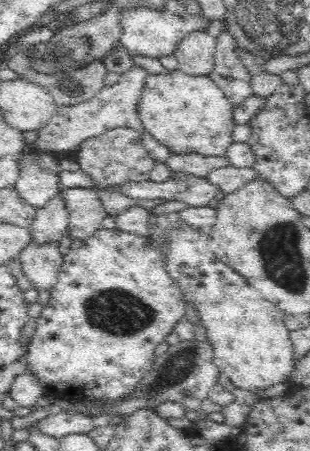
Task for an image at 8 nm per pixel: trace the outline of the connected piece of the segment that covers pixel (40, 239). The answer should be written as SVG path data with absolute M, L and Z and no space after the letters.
M57 194L47 206L37 208L35 220L28 226L30 235L37 244L49 244L63 236L69 222L65 199Z

